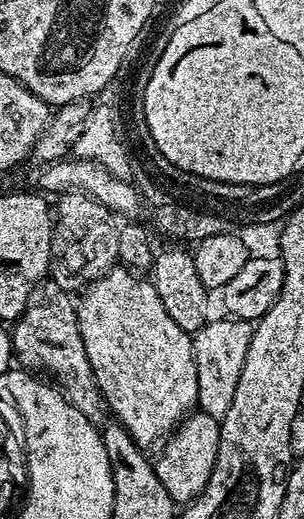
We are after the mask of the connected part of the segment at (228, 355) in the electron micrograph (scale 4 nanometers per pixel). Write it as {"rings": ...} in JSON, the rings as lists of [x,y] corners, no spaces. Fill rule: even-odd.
{"rings":[[[214,318],[206,322],[200,331],[192,336],[193,360],[197,366],[197,401],[196,406],[204,414],[219,421],[231,409],[231,400],[235,397],[235,385],[239,385],[239,373],[247,357],[249,342],[253,336],[254,324],[244,319]]]}

